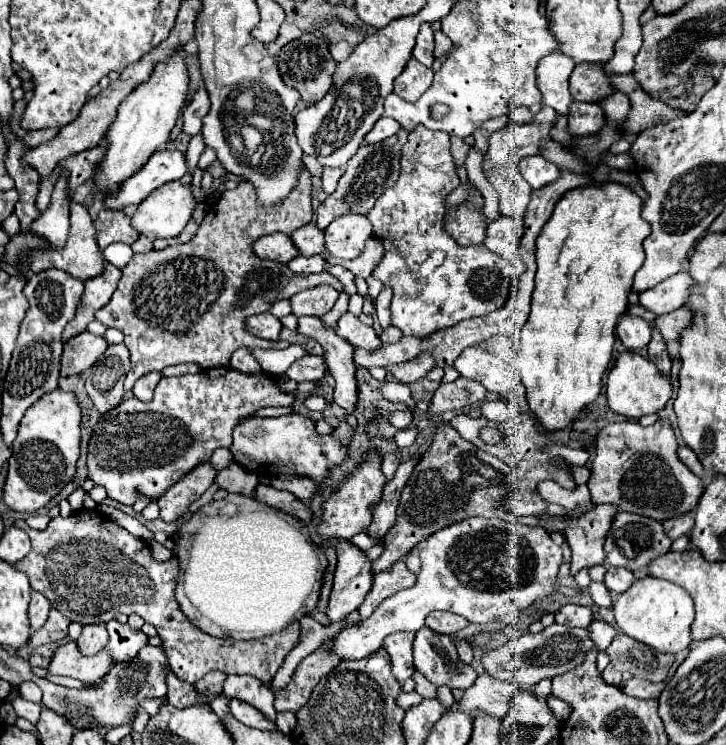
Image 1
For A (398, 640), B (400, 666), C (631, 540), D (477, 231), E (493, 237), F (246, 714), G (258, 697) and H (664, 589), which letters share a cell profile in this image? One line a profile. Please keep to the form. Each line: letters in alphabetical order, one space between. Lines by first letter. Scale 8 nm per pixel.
A B
C
D
E
F
G
H

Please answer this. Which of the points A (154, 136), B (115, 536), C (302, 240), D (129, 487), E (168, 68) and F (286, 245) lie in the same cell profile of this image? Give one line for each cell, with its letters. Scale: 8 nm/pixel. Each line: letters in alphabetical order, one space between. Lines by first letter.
A E
B
C
D
F

